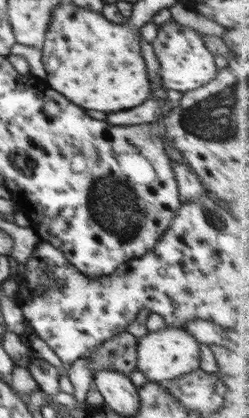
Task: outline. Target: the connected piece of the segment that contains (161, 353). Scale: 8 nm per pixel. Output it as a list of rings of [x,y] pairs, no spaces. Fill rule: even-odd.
[[[167,326],[162,330],[148,332],[145,336],[138,338],[137,369],[144,373],[150,382],[162,384],[165,381],[177,379],[182,375],[209,365],[207,357],[199,349],[199,346],[200,343],[183,327]]]

